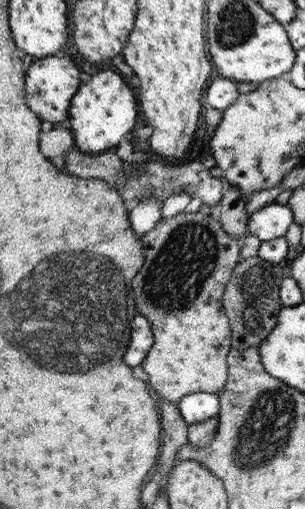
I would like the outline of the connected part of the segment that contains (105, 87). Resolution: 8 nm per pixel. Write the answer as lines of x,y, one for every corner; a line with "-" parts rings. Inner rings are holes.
100,71
92,75
92,79
79,87
71,101
68,116
71,134
74,136
75,146
84,153
96,153
96,151
110,151
110,147
118,146
118,143
128,135
128,131
134,130
138,121
138,105
132,89
124,83
124,79
114,71

